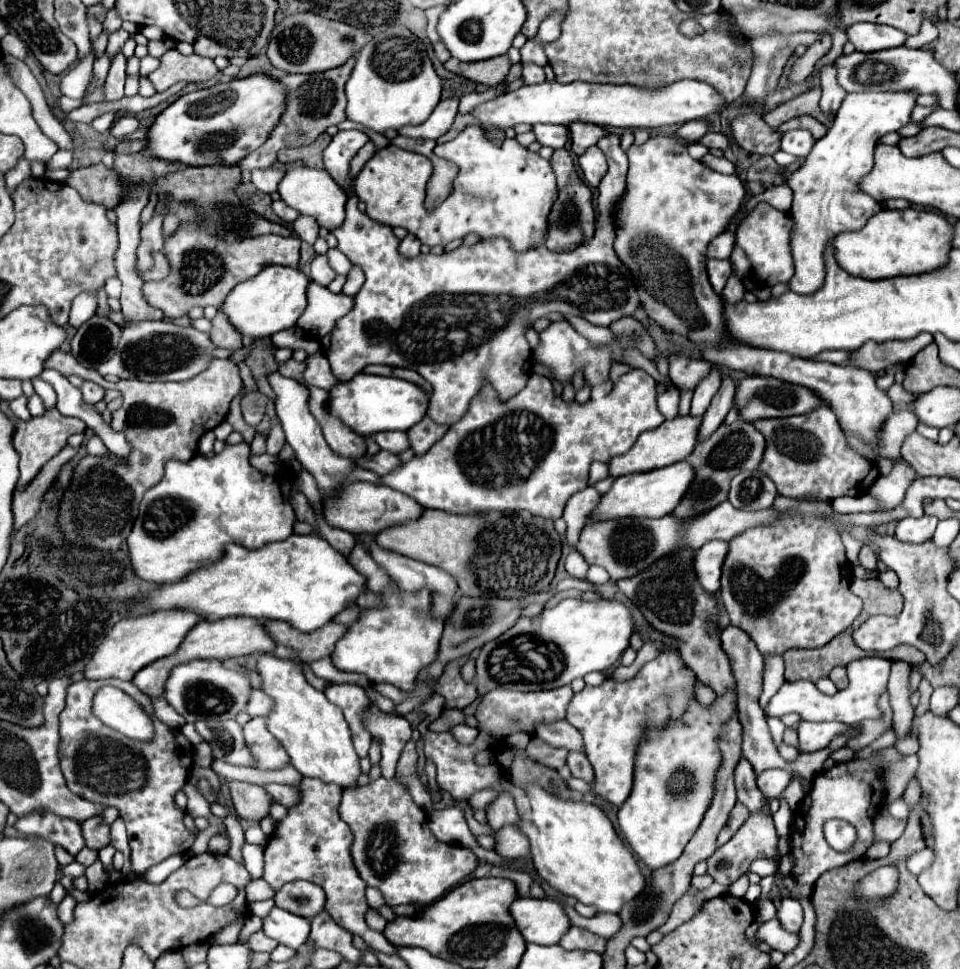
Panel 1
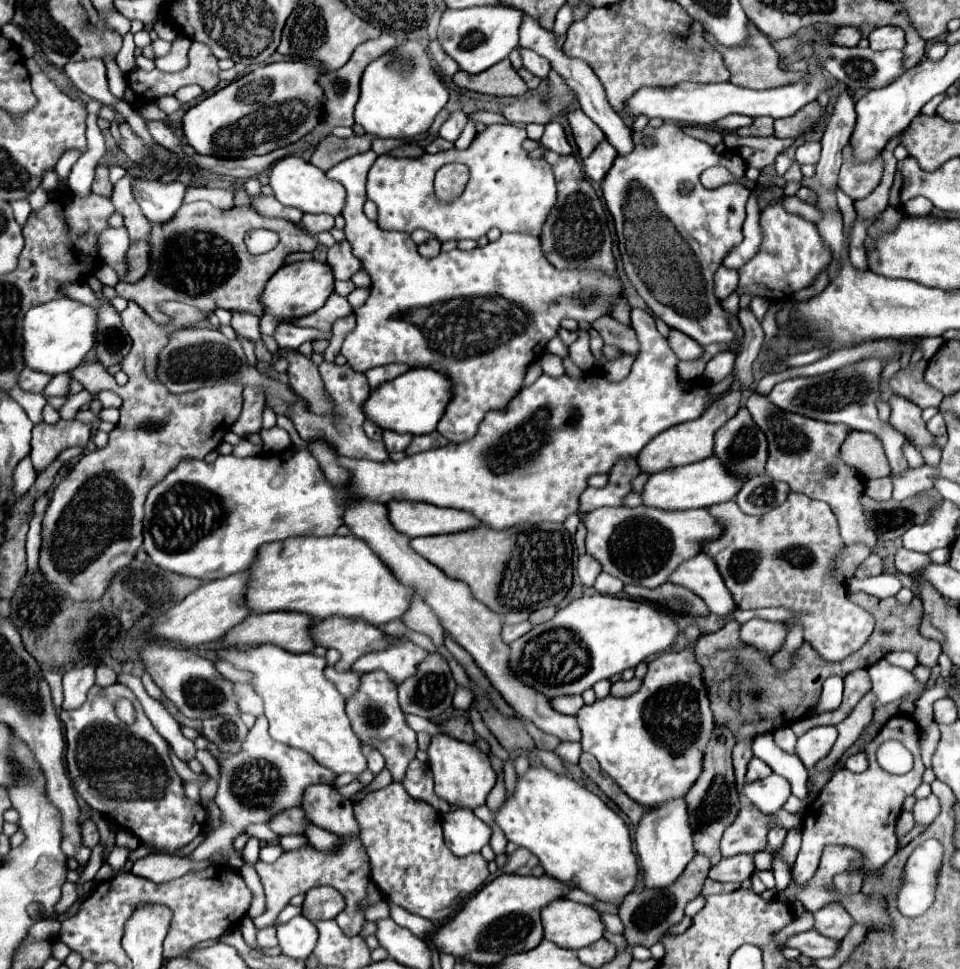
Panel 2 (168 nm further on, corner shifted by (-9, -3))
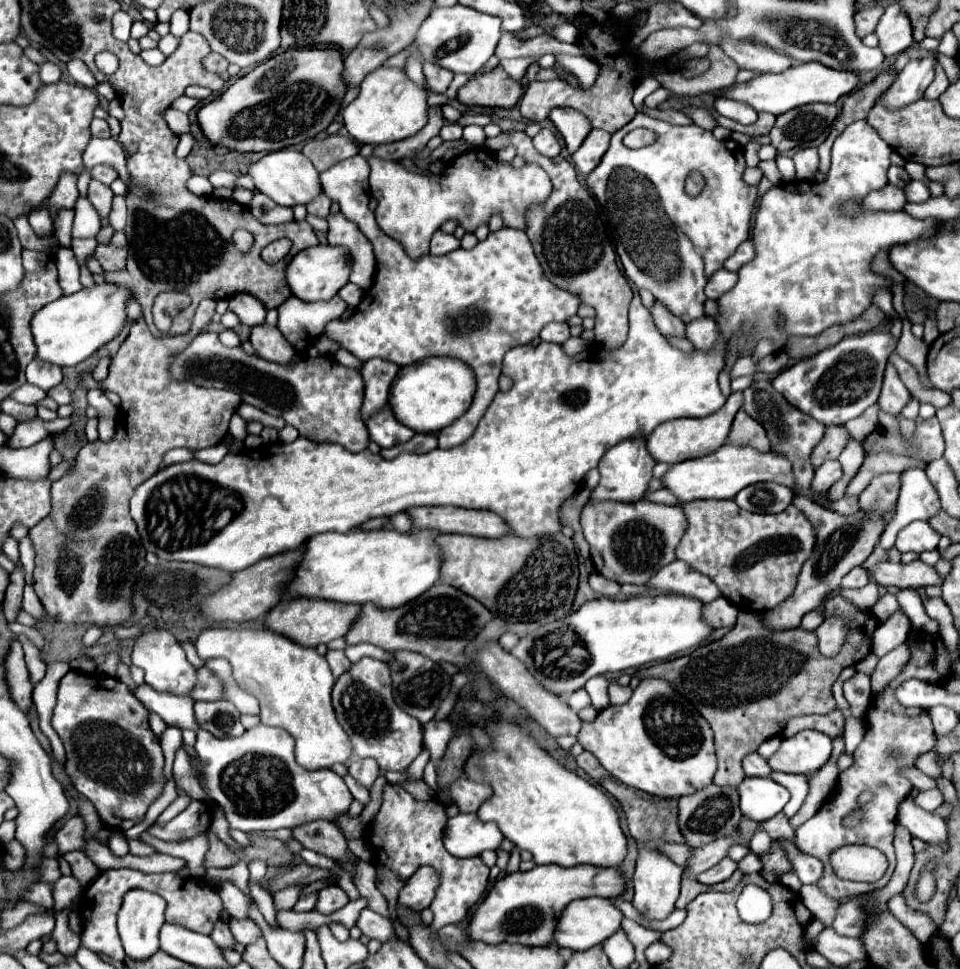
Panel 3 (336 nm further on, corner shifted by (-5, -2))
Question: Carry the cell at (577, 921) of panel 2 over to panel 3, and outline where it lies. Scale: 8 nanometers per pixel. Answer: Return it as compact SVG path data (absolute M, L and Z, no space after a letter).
M611 898L575 900L563 910L561 920L557 922L555 942L561 948L587 950L587 948L593 948L595 944L603 944L609 936L613 936L621 928L621 920L623 920L623 912L615 906L615 902Z

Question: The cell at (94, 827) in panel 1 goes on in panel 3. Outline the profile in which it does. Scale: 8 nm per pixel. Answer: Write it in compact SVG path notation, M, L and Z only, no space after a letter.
M81 816L69 818L57 832L55 832L55 844L57 854L63 856L71 850L79 850L85 842L85 822Z

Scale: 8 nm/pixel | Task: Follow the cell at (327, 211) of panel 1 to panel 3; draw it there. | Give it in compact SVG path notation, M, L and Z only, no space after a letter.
M277 150L277 152L269 152L263 158L259 158L257 162L253 162L249 166L247 172L253 182L255 188L263 194L267 194L273 202L281 204L281 206L295 206L295 204L307 204L311 202L319 192L321 192L321 184L319 184L319 172L315 170L315 166L311 164L311 160L307 156L303 156L297 150Z

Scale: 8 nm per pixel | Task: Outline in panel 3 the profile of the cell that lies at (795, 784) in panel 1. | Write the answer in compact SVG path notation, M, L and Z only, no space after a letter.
M907 640L897 646L895 650L891 650L887 656L883 656L875 668L875 672L871 674L871 688L873 688L873 694L879 694L883 690L883 686L895 678L901 668L905 666L905 662L909 660L909 648L907 648Z

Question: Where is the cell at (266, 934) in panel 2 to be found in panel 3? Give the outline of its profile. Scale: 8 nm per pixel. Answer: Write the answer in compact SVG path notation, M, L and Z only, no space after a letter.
M229 918L229 930L235 936L235 940L241 942L241 944L251 944L261 936L259 926L249 918L243 918L243 920Z

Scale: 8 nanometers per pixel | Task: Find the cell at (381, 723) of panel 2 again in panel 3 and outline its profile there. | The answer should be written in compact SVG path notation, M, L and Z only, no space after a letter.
M361 658L347 672L343 672L343 676L337 678L331 696L337 722L347 732L353 754L357 758L377 760L383 772L403 772L423 750L423 730L419 720L407 716L407 712L403 712L393 700L387 662Z

